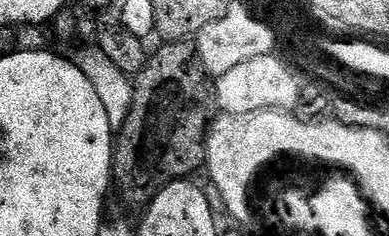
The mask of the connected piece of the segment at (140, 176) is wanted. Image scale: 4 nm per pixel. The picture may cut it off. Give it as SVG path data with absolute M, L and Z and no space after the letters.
M190 41L168 42L150 55L139 74L134 75L133 104L125 124L113 142L113 186L131 206L146 208L170 182L190 179L204 169L207 160L207 131L220 113L215 83Z

